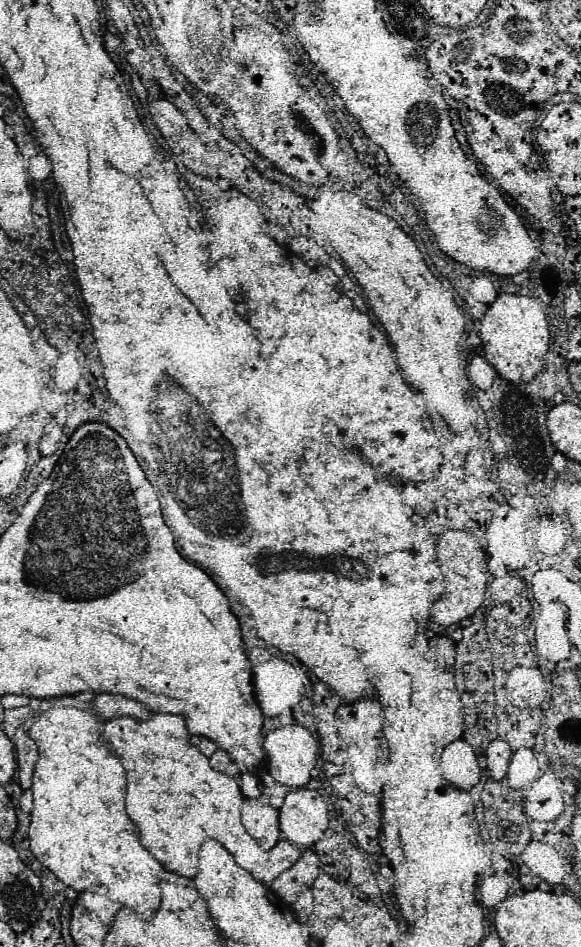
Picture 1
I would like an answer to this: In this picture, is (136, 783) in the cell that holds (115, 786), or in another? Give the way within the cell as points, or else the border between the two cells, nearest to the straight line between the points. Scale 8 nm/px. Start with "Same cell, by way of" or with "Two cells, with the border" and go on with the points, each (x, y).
Two cells, with the border (102, 723), (102, 739), (115, 752), (115, 756), (120, 760), (126, 772), (126, 815), (138, 828), (141, 844), (156, 861)

